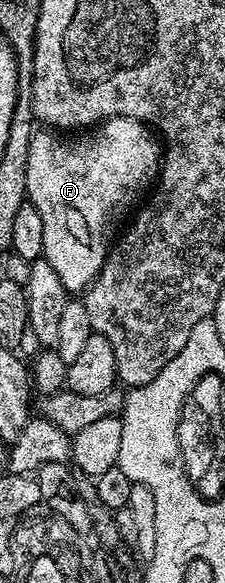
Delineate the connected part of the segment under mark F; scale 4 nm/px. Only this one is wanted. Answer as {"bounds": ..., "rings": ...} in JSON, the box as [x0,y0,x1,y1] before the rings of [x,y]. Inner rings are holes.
{"bounds":[27,117,161,294],"rings":[[[108,117],[98,125],[74,135],[64,135],[59,131],[39,131],[31,138],[27,199],[41,214],[45,230],[43,257],[51,264],[53,271],[57,271],[68,294],[82,294],[94,281],[107,262],[113,235],[120,232],[121,226],[132,216],[136,206],[144,200],[149,186],[159,176],[160,164],[161,145],[156,134],[143,122],[132,117]]]}

